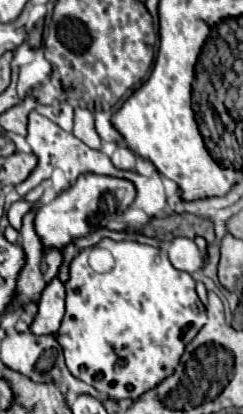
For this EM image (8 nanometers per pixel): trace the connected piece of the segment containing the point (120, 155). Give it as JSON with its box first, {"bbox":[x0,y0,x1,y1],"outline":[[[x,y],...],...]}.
{"bbox":[111,148,135,170],"outline":[[[117,148],[111,162],[119,170],[135,170],[135,154],[129,148]]]}

